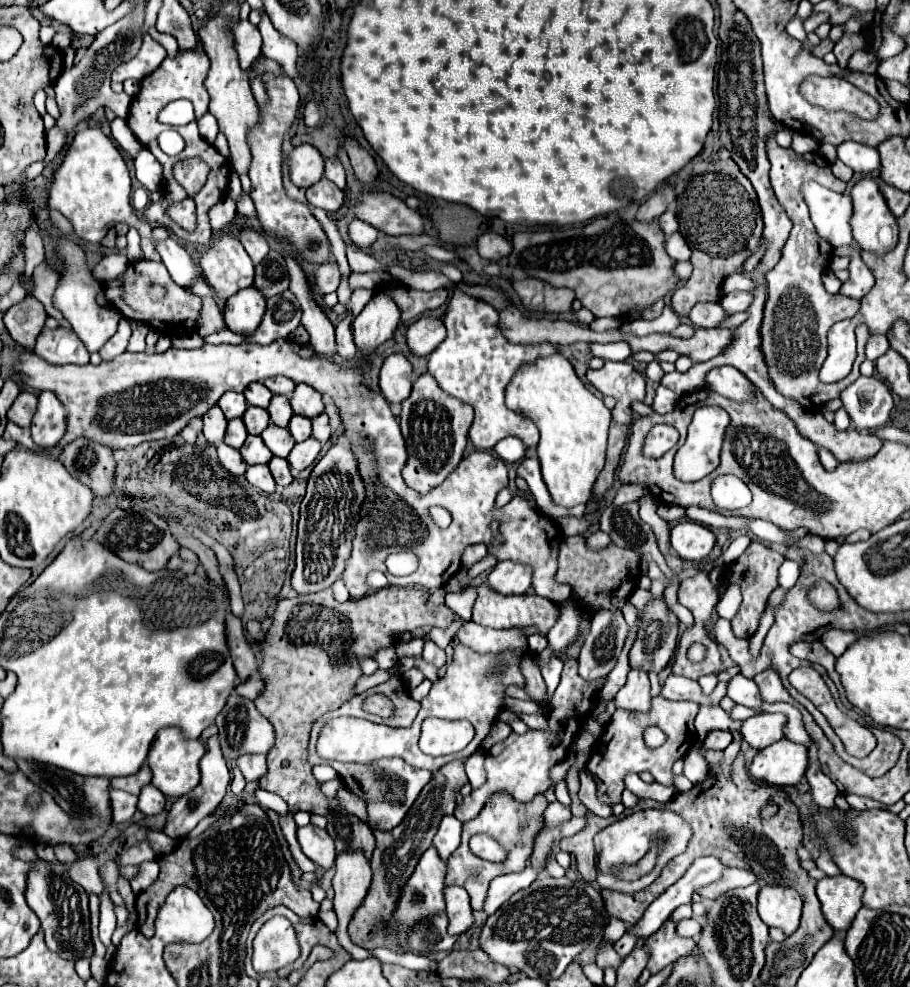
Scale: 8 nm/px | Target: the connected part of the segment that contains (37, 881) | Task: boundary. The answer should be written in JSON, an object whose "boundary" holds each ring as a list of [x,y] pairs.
{"boundary":[[[38,860],[36,870],[28,874],[26,902],[34,910],[34,914],[42,922],[42,932],[46,936],[46,944],[50,950],[60,954],[66,960],[90,960],[94,954],[92,938],[90,938],[90,912],[88,912],[88,894],[86,890],[68,880],[66,864],[52,864]]]}

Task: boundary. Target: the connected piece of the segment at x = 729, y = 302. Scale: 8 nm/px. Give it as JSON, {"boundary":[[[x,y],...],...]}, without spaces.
{"boundary":[[[730,292],[722,298],[722,308],[728,314],[736,314],[736,312],[744,312],[750,304],[752,304],[752,294],[750,292]]]}

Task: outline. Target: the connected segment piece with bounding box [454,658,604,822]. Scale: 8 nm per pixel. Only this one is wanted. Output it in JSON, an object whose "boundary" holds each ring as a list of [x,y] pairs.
{"boundary":[[[568,658],[564,662],[562,680],[560,680],[560,684],[554,692],[552,710],[550,710],[550,716],[548,716],[550,732],[530,730],[522,736],[510,734],[506,742],[494,744],[490,748],[490,752],[486,754],[486,762],[484,762],[486,782],[480,788],[474,788],[468,796],[464,796],[462,804],[458,804],[456,810],[454,810],[454,816],[462,822],[468,822],[468,820],[476,818],[482,804],[486,804],[486,800],[498,790],[512,792],[518,802],[532,802],[532,798],[536,794],[546,792],[552,786],[552,782],[548,778],[548,770],[568,756],[570,742],[578,734],[578,730],[584,726],[584,722],[588,720],[588,712],[590,712],[592,704],[596,702],[594,696],[602,688],[602,684],[604,684],[604,680],[602,682],[592,682],[592,684],[582,682],[582,678],[578,678],[578,662]]]}

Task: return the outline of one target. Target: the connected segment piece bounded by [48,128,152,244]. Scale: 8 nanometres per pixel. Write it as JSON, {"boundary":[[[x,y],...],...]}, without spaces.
{"boundary":[[[100,128],[78,130],[64,152],[66,154],[62,158],[62,164],[54,172],[50,184],[48,204],[50,208],[60,210],[72,222],[78,238],[98,244],[106,236],[108,228],[112,228],[118,222],[136,226],[140,236],[150,236],[150,224],[138,220],[138,216],[132,212],[130,174],[122,160],[122,154],[112,144],[112,140],[102,134]]]}

